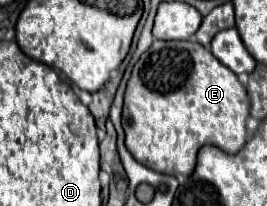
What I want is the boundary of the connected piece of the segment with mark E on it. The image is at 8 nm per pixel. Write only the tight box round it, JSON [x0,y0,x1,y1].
[123,41,249,175]

